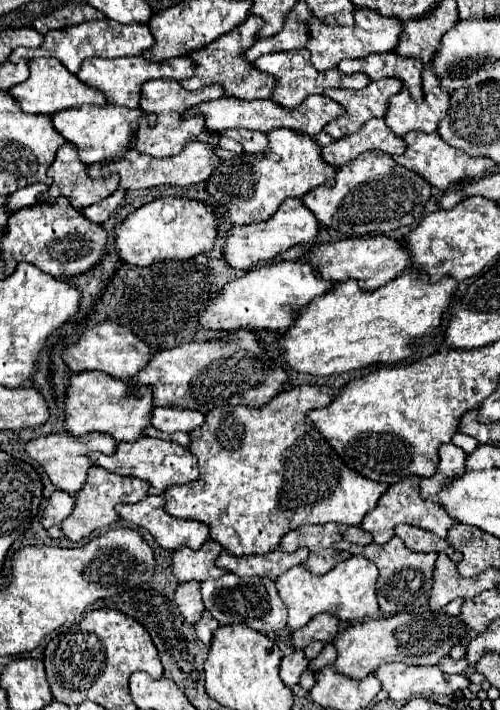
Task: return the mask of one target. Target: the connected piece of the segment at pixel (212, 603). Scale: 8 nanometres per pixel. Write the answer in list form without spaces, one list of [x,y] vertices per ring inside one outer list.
[[[226,572],[218,580],[204,580],[202,582],[202,600],[208,612],[216,616],[216,620],[226,624],[246,624],[256,632],[278,632],[286,628],[286,608],[282,598],[278,596],[276,584],[270,578],[260,576],[236,576]]]

